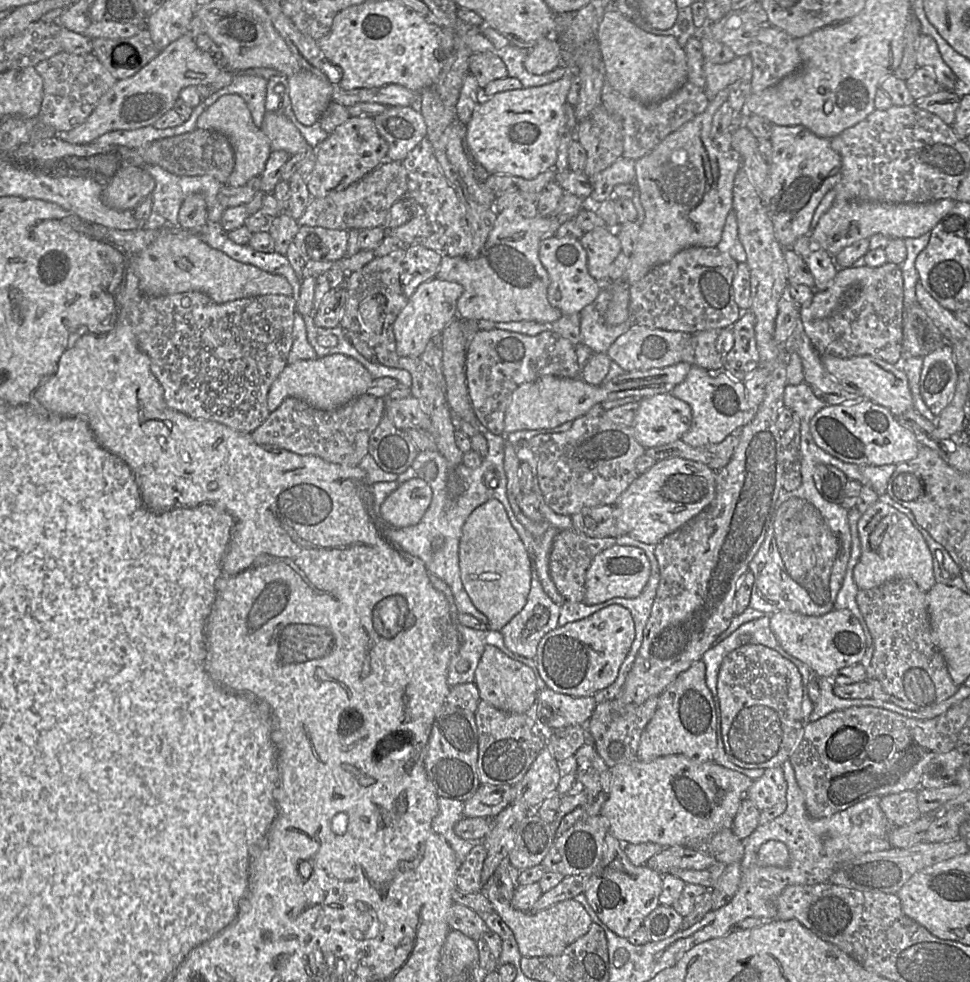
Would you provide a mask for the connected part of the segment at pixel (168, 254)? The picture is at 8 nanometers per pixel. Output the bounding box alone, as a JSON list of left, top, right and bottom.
[131,229,292,304]

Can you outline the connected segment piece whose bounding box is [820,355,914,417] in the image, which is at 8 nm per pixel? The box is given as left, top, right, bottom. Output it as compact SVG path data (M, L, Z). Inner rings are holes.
M822 355L820 357L826 371L845 391L863 396L865 399L889 409L895 417L914 407L908 378L902 369L903 361L890 364L873 356L839 358Z

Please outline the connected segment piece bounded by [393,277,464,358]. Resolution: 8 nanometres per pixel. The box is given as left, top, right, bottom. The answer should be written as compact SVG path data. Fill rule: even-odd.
M436 277L420 284L408 298L407 305L393 324L397 354L401 357L419 357L429 340L458 318L457 302L463 291L464 288L459 283L440 280Z

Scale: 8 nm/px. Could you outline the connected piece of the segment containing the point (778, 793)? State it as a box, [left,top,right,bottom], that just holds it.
[746,766,787,811]

